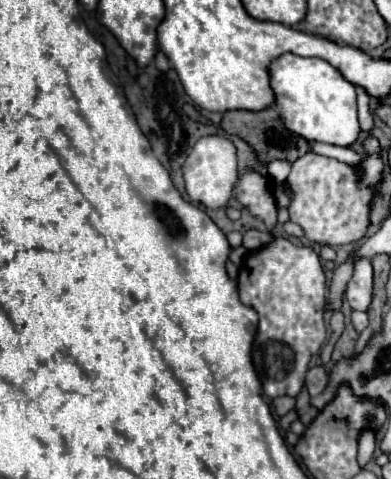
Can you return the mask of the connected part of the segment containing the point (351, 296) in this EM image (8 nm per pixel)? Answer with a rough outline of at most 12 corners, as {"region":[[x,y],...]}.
{"region":[[354,262],[354,276],[346,286],[352,310],[368,310],[372,300],[372,264]]}

